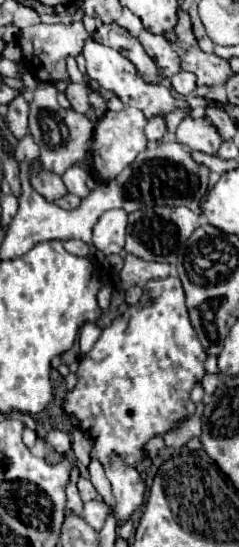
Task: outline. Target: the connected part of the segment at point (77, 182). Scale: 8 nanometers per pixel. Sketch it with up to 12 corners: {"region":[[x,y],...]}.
{"region":[[68,167],[62,181],[80,199],[90,195],[88,171]]}

